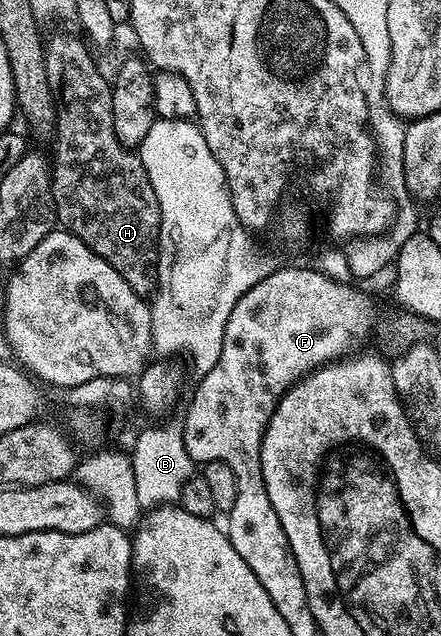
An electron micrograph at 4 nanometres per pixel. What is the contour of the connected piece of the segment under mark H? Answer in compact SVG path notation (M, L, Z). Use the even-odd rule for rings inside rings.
M49 36L44 43L46 79L50 83L52 100L56 103L57 111L54 126L56 150L50 153L52 207L56 210L57 222L67 232L82 239L82 243L86 243L90 251L94 251L94 255L106 259L106 263L110 263L110 267L114 267L114 271L118 271L118 275L122 275L122 279L126 279L126 283L130 283L136 293L148 295L156 288L154 258L160 239L158 195L154 195L154 187L139 152L133 151L118 139L112 118L112 86L109 78L104 78L96 70L89 46L77 37ZM92 177L100 177L100 193L104 196L104 202L96 201L93 205Z

